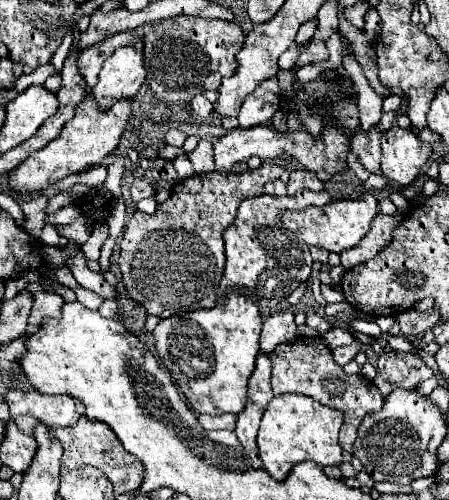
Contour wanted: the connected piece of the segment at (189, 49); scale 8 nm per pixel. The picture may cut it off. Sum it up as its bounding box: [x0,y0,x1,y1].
[77,16,245,106]

